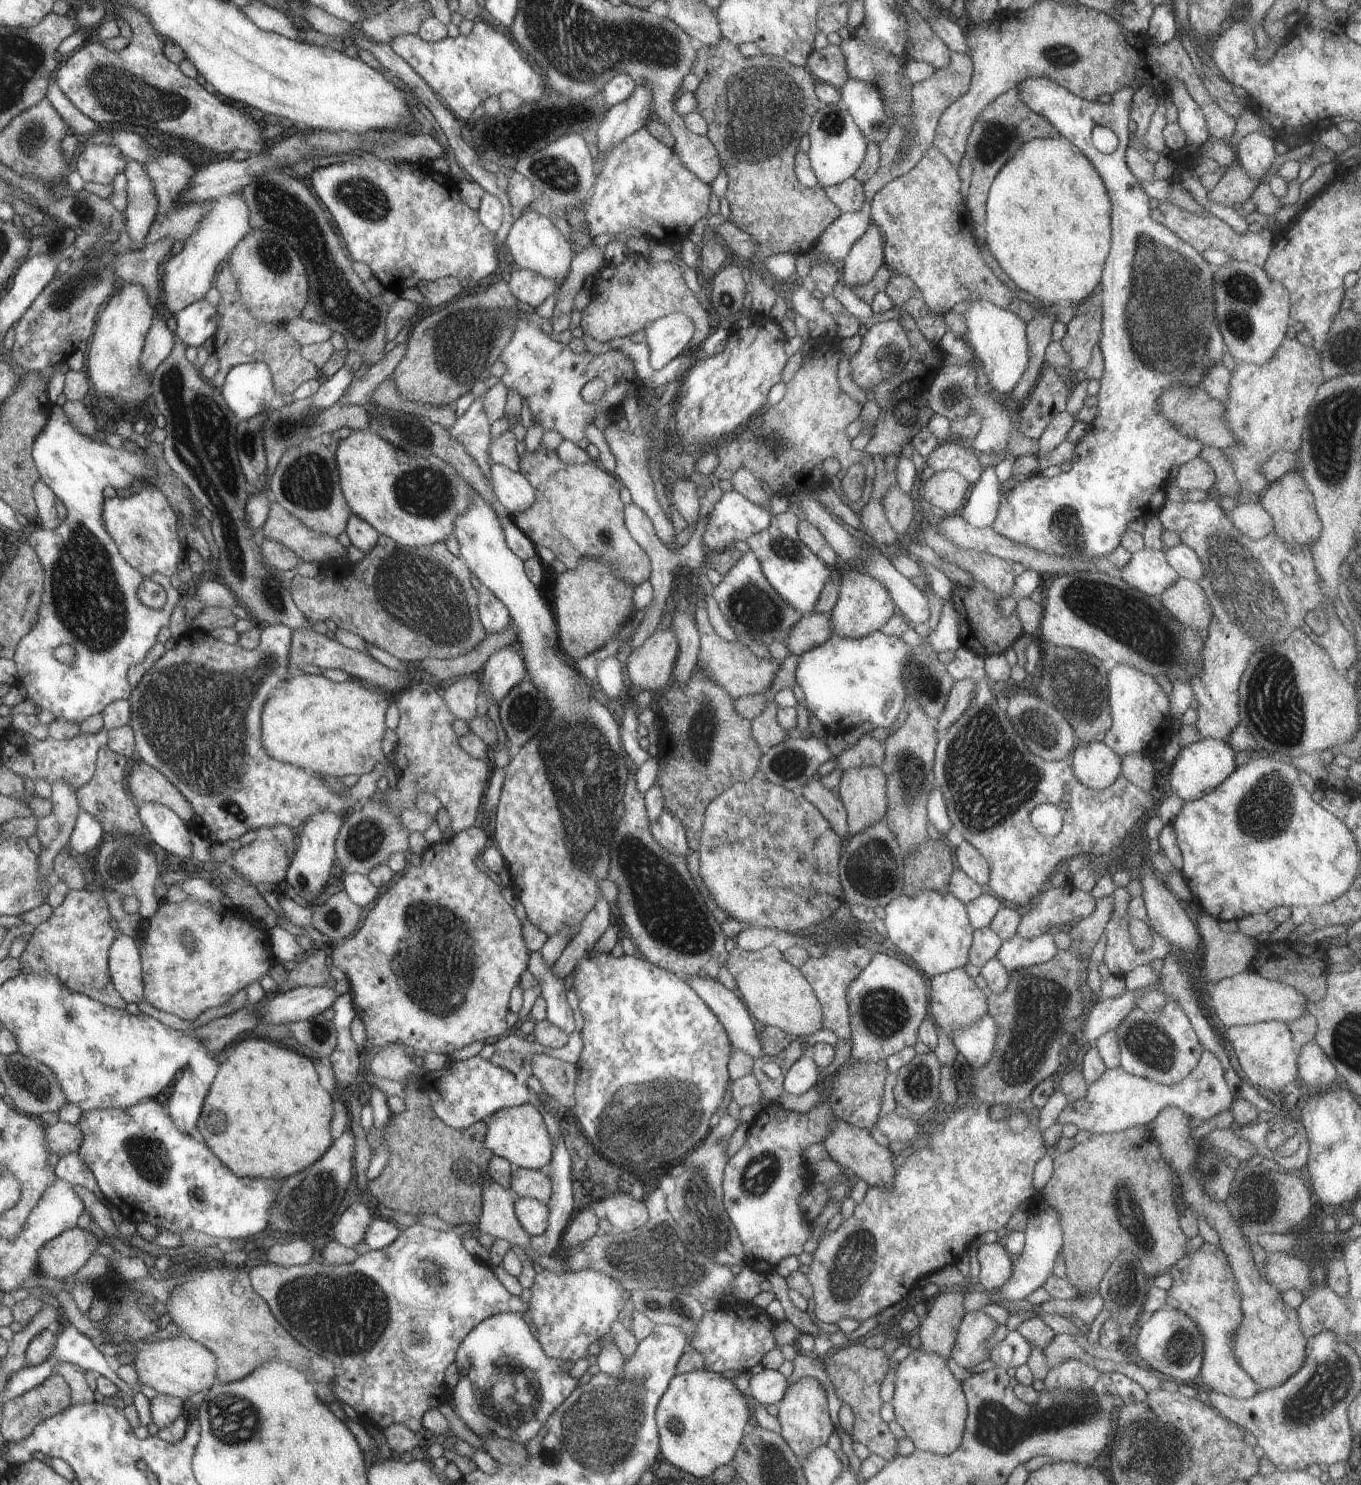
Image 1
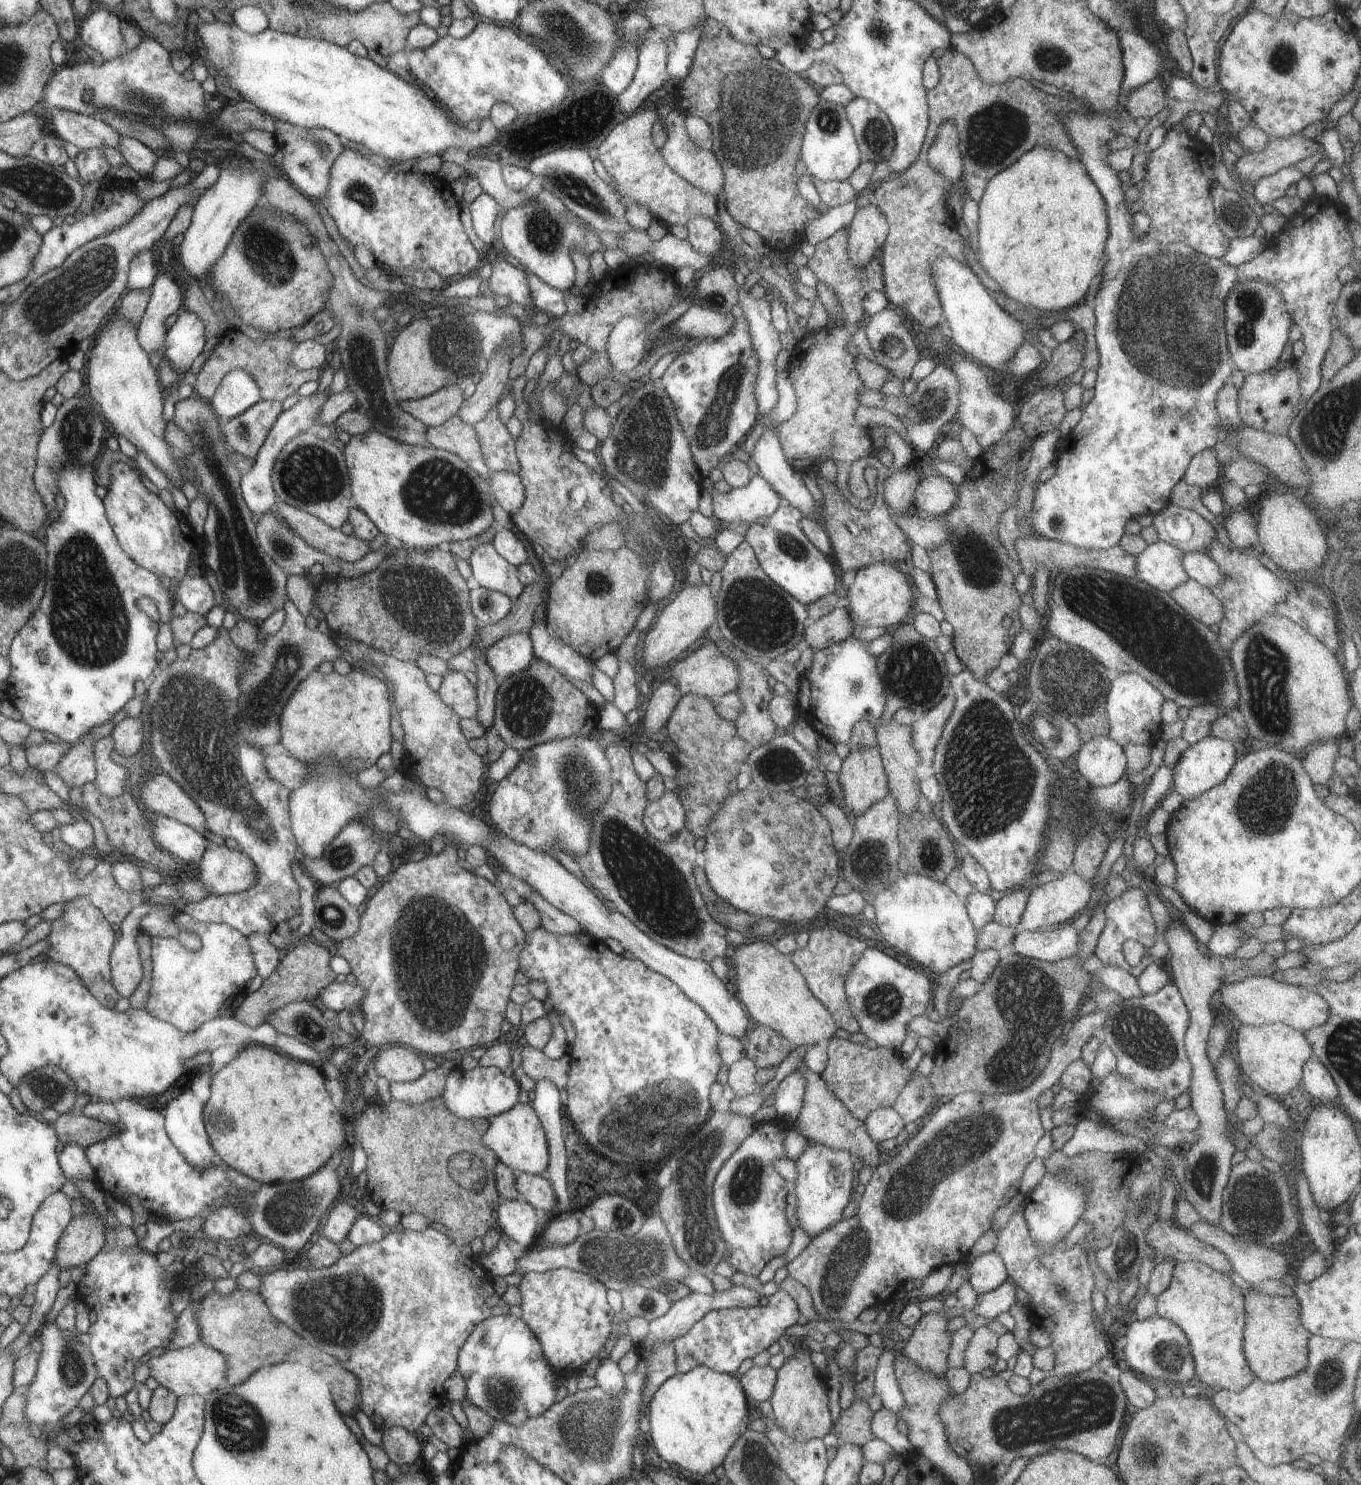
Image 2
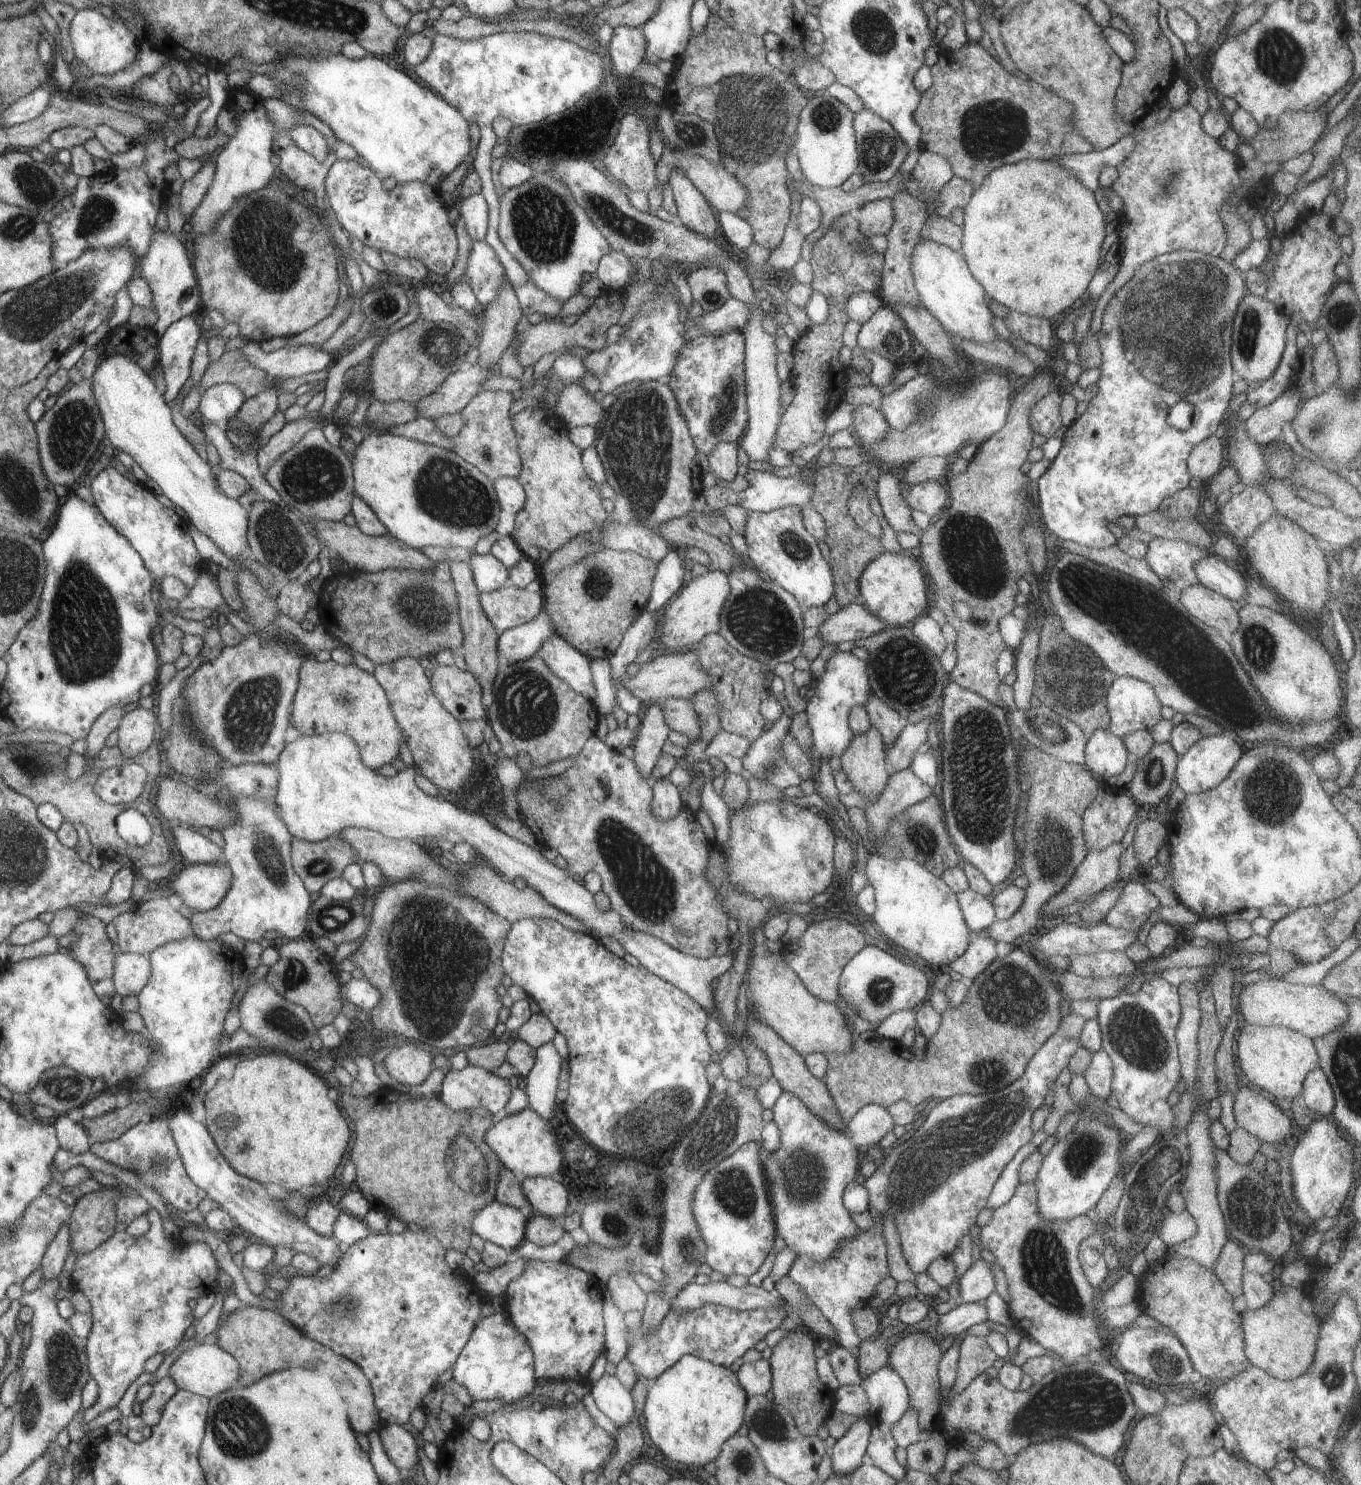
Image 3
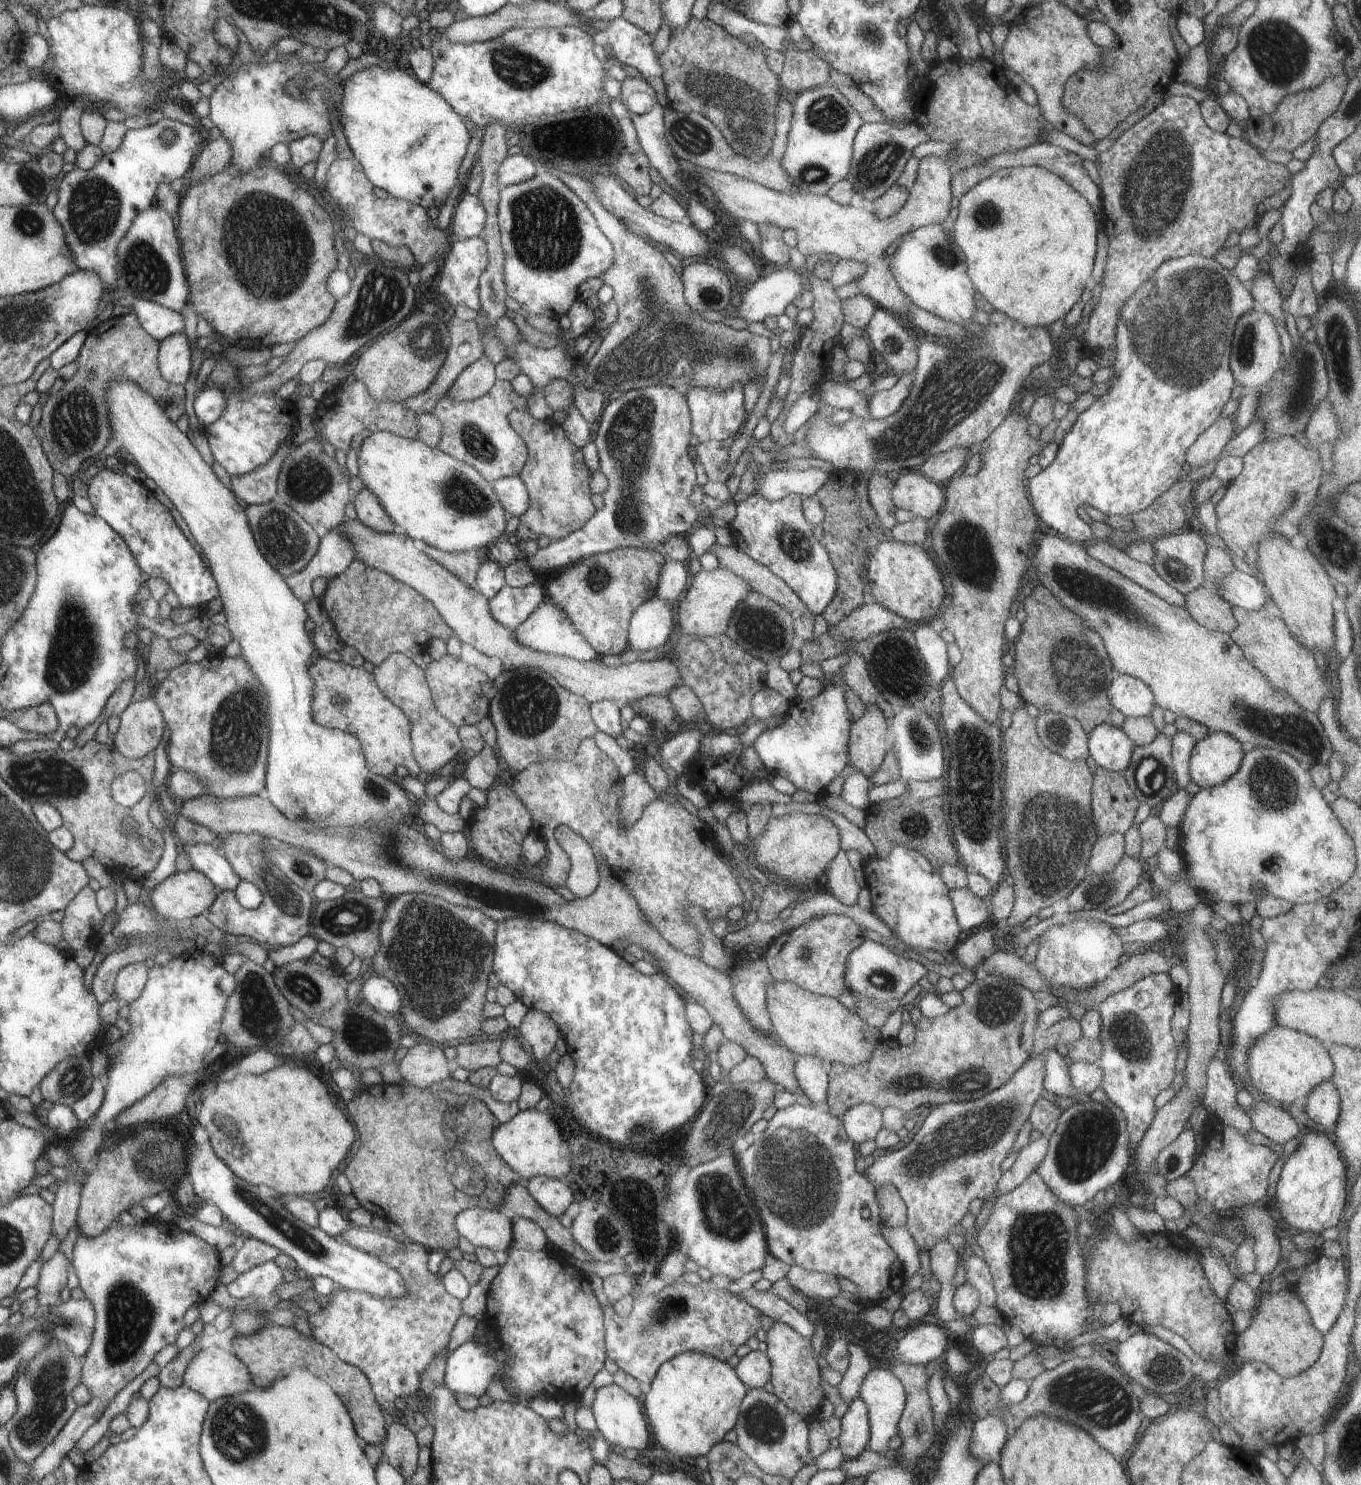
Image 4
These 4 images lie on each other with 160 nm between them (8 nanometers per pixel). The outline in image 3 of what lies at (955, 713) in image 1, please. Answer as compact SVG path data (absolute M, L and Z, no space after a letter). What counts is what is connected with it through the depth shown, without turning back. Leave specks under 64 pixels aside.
M939 716L924 717L920 722L907 724L903 728L894 746L887 750L888 768L891 773L911 766L915 756L926 745L928 730L934 722L939 724Z

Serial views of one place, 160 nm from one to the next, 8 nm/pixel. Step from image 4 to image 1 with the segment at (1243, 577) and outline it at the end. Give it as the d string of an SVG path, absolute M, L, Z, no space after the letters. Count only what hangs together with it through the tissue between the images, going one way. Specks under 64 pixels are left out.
M1184 543L1170 548L1164 548L1166 560L1180 577L1195 581L1197 584L1203 577L1205 568L1200 557Z

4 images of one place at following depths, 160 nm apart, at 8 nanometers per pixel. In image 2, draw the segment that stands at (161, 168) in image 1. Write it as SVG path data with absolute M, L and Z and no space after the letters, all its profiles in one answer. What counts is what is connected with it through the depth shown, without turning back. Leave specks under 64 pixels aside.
M121 136L120 152L136 172L139 178L151 178L158 156L148 146L130 137Z

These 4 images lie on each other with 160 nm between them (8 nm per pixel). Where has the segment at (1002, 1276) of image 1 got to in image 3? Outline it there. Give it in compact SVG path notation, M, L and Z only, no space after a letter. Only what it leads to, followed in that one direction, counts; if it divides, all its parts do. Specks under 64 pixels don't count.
M980 1257L960 1278L960 1302L984 1301L995 1291L994 1274L986 1260Z

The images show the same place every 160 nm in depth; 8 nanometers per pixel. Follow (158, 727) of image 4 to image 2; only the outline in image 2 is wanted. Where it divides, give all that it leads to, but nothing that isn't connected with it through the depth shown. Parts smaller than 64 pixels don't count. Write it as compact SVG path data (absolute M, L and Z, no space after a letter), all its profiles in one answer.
M125 718L111 731L115 743L114 754L131 757L144 749L144 732L140 718Z

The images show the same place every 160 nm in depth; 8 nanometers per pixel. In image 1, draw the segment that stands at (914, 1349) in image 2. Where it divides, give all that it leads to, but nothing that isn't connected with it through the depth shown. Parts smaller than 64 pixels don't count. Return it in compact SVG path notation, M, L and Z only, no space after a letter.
M948 1290L931 1299L928 1314L919 1324L920 1350L936 1353L946 1360L954 1348L964 1312L964 1290Z

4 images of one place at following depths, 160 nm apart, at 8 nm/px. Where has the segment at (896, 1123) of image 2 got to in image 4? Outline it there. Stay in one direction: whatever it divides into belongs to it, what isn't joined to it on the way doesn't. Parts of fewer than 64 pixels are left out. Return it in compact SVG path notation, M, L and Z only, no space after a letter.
M860 1103L853 1106L840 1119L846 1134L857 1146L866 1140L874 1140L883 1128L882 1111L873 1104Z

